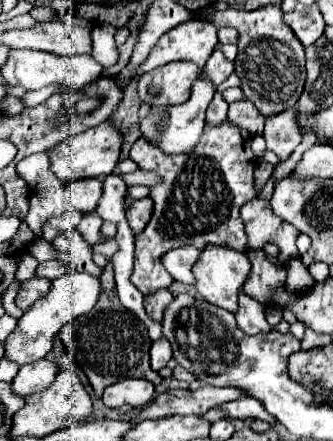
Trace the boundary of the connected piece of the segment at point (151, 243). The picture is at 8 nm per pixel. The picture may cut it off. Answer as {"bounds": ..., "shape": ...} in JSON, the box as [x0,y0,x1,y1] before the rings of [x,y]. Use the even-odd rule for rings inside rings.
{"bounds":[129,124,257,294],"shape":[[[221,124],[221,126],[205,126],[203,136],[199,140],[199,144],[193,148],[193,152],[189,154],[181,154],[181,156],[165,156],[159,148],[149,146],[147,140],[139,138],[131,152],[129,158],[135,160],[139,164],[139,168],[143,170],[153,170],[157,174],[163,176],[163,184],[153,186],[151,188],[151,198],[155,202],[155,212],[151,216],[151,222],[147,224],[145,232],[135,236],[135,268],[131,274],[131,282],[133,286],[139,288],[141,294],[153,294],[161,288],[169,288],[173,278],[165,272],[165,268],[161,268],[159,264],[159,256],[163,252],[167,252],[169,248],[177,248],[177,244],[193,244],[197,248],[201,248],[207,242],[213,244],[221,244],[221,246],[229,246],[233,250],[245,252],[247,250],[247,234],[243,228],[243,220],[239,216],[239,208],[257,196],[257,190],[253,186],[253,170],[255,170],[255,154],[249,148],[251,144],[251,134],[239,126],[231,126]]]}

